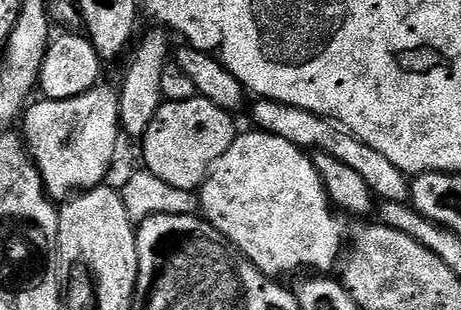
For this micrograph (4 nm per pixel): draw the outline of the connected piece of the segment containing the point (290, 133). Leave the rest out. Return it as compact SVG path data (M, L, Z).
M258 99L256 103L257 105L253 108L253 120L257 123L254 125L260 131L270 132L279 138L287 138L287 142L291 142L302 150L313 148L314 153L326 152L331 158L343 162L343 166L351 166L351 170L355 170L355 174L360 174L367 182L374 197L385 202L393 202L398 199L397 179L399 179L399 173L397 167L393 164L384 164L377 156L370 157L370 161L364 160L361 156L355 156L359 150L361 151L363 145L344 128L334 124L332 120L325 119L324 116L317 116L302 108L292 108L286 104L280 104L277 100Z

